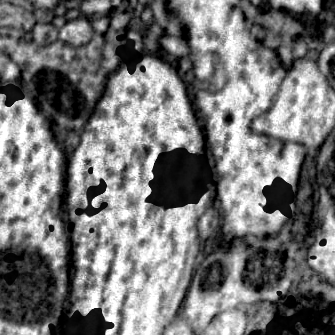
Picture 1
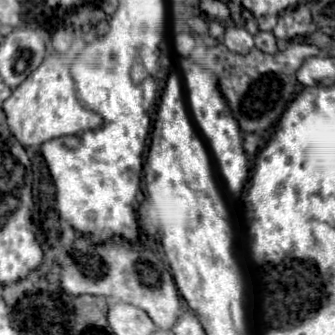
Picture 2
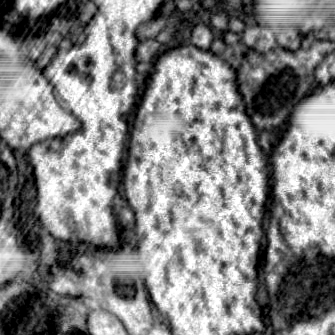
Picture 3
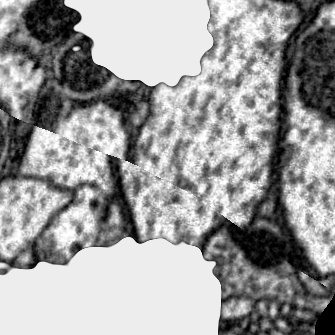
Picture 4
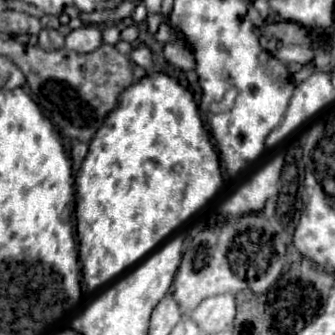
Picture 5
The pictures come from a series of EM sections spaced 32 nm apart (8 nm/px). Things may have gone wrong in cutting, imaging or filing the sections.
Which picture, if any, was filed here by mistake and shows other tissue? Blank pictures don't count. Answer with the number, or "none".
none

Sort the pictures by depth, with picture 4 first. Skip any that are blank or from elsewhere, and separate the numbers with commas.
4, 5, 1, 2, 3

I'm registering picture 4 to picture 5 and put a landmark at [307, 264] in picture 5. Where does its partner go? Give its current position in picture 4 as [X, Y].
[34, 51]

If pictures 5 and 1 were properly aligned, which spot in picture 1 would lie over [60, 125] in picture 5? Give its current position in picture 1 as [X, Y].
[52, 115]

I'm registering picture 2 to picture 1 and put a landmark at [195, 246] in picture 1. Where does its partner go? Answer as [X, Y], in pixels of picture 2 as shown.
[164, 240]

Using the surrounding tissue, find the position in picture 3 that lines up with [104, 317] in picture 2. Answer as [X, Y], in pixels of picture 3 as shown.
[84, 322]

